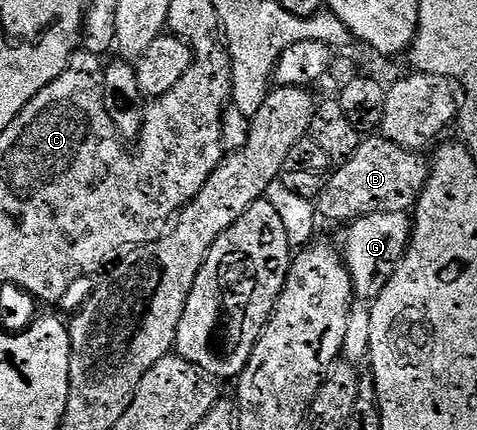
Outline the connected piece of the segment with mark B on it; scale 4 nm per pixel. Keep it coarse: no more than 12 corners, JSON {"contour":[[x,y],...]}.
{"contour":[[365,137],[317,197],[348,224],[411,211],[427,157]]}

